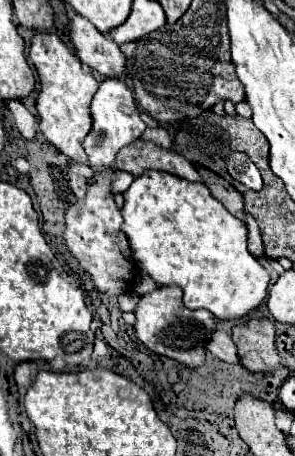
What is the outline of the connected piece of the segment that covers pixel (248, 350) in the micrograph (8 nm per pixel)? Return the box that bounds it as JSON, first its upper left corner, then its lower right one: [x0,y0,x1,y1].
[233,318,279,374]

